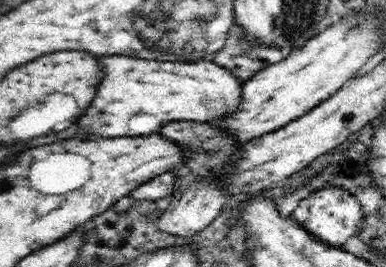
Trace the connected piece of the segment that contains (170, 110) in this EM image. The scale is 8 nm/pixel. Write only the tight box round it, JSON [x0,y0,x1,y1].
[77,56,244,138]

